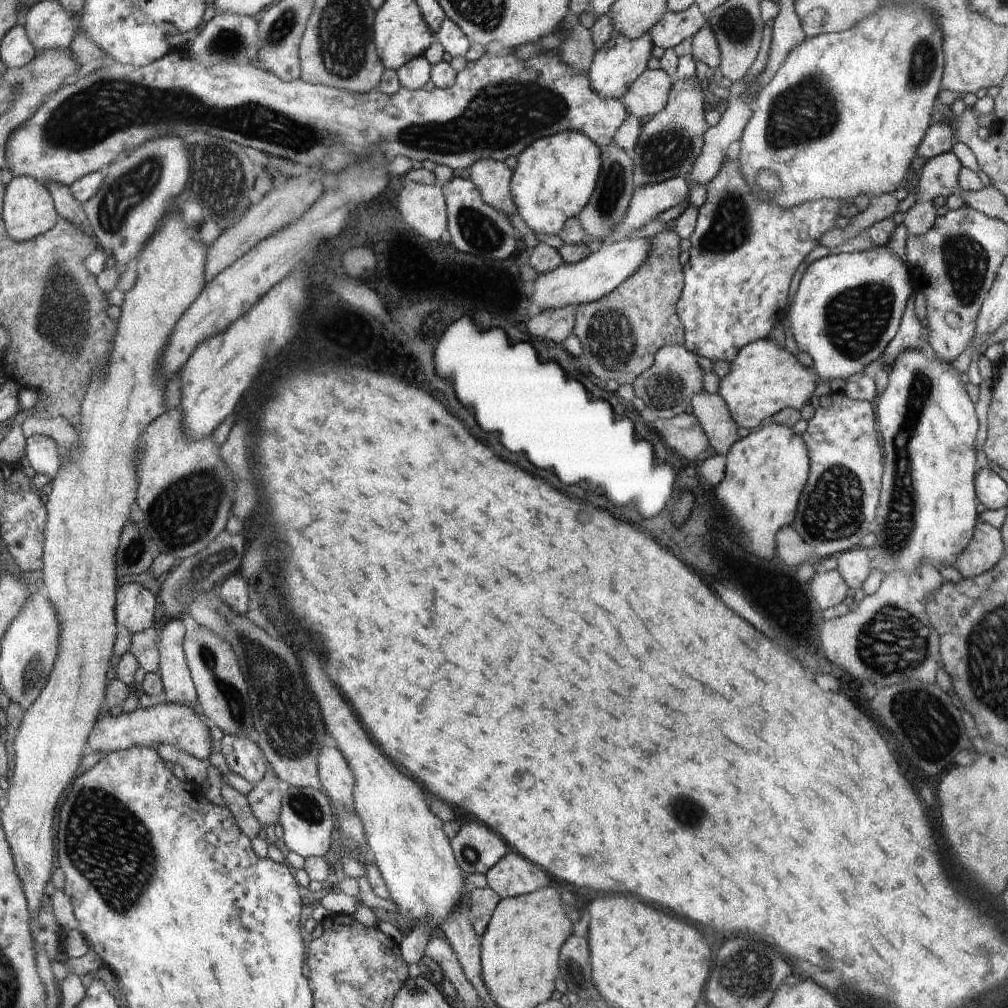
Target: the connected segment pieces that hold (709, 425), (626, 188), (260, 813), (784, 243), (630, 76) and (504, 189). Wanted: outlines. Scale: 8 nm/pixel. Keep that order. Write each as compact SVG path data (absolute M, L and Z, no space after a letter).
M702 390L692 396L693 415L698 418L710 446L720 455L728 455L739 439L738 426L732 421L724 400L718 394Z
M614 142L611 144L600 147L600 160L602 160L602 168L600 168L600 174L596 180L595 190L588 200L588 204L574 216L582 230L592 236L594 240L600 240L602 244L610 244L613 240L612 237L612 228L616 228L628 206L630 206L630 200L634 194L635 186L633 184L633 168L632 160L628 157L626 151L622 148L618 148Z
M273 773L254 784L254 788L246 795L252 812L263 829L279 822L284 788L283 782Z
M726 157L720 168L720 172L718 172L716 177L711 182L708 182L706 186L706 201L698 210L694 233L689 239L692 244L692 248L689 251L690 260L683 266L684 289L680 294L680 299L676 302L676 312L679 320L682 322L684 330L684 348L686 348L688 352L692 352L694 356L703 356L713 362L720 362L720 360L728 363L732 362L732 360L736 358L736 354L738 354L744 346L756 340L768 339L770 330L774 328L774 324L785 319L786 303L788 302L792 276L794 276L798 266L804 262L804 258L806 258L816 246L820 245L822 235L835 227L839 216L838 210L845 205L842 200L816 198L816 200L810 200L810 202L804 202L804 204L796 204L796 206L792 206L792 208L782 208L782 206L776 206L776 204L770 204L770 202L762 200L760 194L754 194L754 189L757 188L753 188L748 184L748 180L744 180L742 170L740 170L740 166L738 166L738 158L731 159Z
M614 32L610 40L602 46L602 49L596 50L594 54L590 71L587 73L590 88L598 96L622 100L634 80L648 69L647 64L651 59L653 50L654 44L650 38L650 32L646 32L640 38L626 38L626 36Z
M494 159L477 160L470 166L469 179L480 191L482 200L500 213L517 214L511 192L510 181L513 170L504 161Z

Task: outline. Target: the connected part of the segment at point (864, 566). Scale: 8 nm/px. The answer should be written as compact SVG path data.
M850 549L839 553L836 570L842 575L850 588L863 588L864 582L871 575L871 558L864 550Z

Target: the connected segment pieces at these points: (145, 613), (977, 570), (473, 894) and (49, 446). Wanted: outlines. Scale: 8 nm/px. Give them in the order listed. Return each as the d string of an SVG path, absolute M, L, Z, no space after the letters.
M140 583L117 588L115 615L118 626L125 626L130 633L141 633L158 625L154 618L157 603L157 597Z
M980 520L975 526L971 543L960 553L956 568L964 579L973 579L993 569L1004 551L1001 530Z
M488 886L484 888L474 887L468 896L470 897L469 919L476 934L481 937L486 932L486 927L501 898Z
M34 435L26 439L24 463L38 474L54 480L63 462L57 442L46 435Z

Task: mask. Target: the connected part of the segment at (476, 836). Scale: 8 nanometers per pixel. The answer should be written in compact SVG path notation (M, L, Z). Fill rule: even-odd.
M466 822L458 834L451 839L451 845L466 876L472 873L486 874L510 851L510 846L486 825Z

